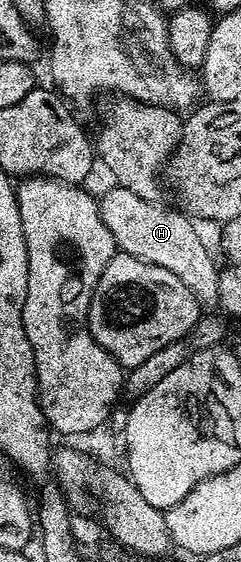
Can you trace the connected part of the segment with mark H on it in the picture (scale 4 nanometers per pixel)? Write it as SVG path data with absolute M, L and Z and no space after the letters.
M111 187L104 197L98 198L101 219L105 219L105 227L109 227L109 235L113 235L118 252L128 253L142 261L151 261L157 267L165 267L165 271L173 271L189 291L204 306L215 305L217 299L217 279L220 266L215 266L207 245L201 234L195 230L196 222L178 208L166 209L159 201L141 199L141 195L133 195L133 191Z

